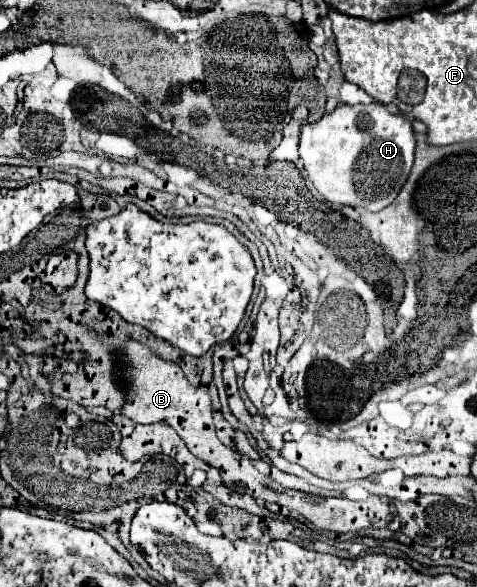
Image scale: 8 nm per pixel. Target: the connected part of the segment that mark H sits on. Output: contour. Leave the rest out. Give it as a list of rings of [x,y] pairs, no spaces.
[[[340,103],[332,113],[324,115],[320,121],[306,123],[300,135],[300,159],[306,177],[312,181],[312,185],[320,187],[322,195],[334,195],[334,199],[340,199],[340,205],[362,207],[368,211],[380,211],[394,201],[412,169],[414,147],[416,137],[412,125],[400,113],[390,113],[388,107],[382,103],[354,107]]]

